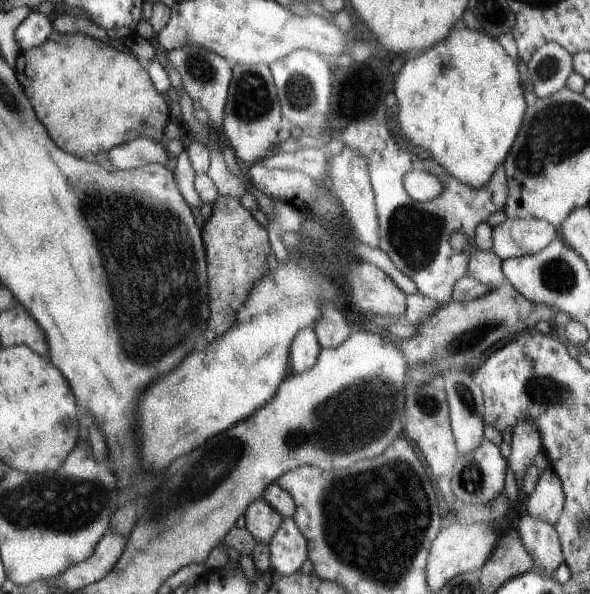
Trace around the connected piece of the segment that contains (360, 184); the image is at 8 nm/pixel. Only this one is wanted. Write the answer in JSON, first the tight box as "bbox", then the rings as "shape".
{"bbox":[328,145,383,249],"shape":[[[345,145],[344,150],[340,154],[337,154],[336,156],[331,155],[331,157],[332,160],[330,163],[330,175],[328,183],[340,198],[341,203],[344,206],[346,217],[354,228],[355,236],[375,249],[377,249],[377,247],[381,248],[381,236],[383,236],[383,234],[381,233],[382,229],[379,217],[379,209],[377,207],[376,186],[372,180],[370,161],[358,149],[353,149],[347,145]]]}

